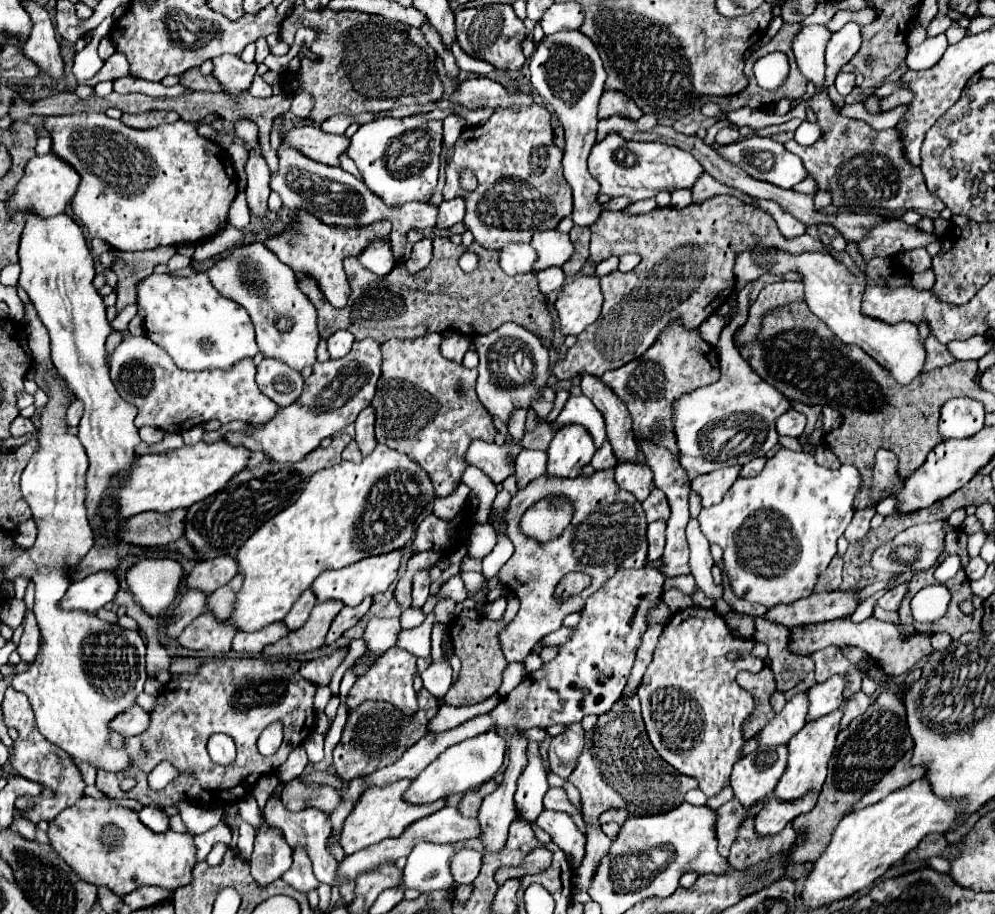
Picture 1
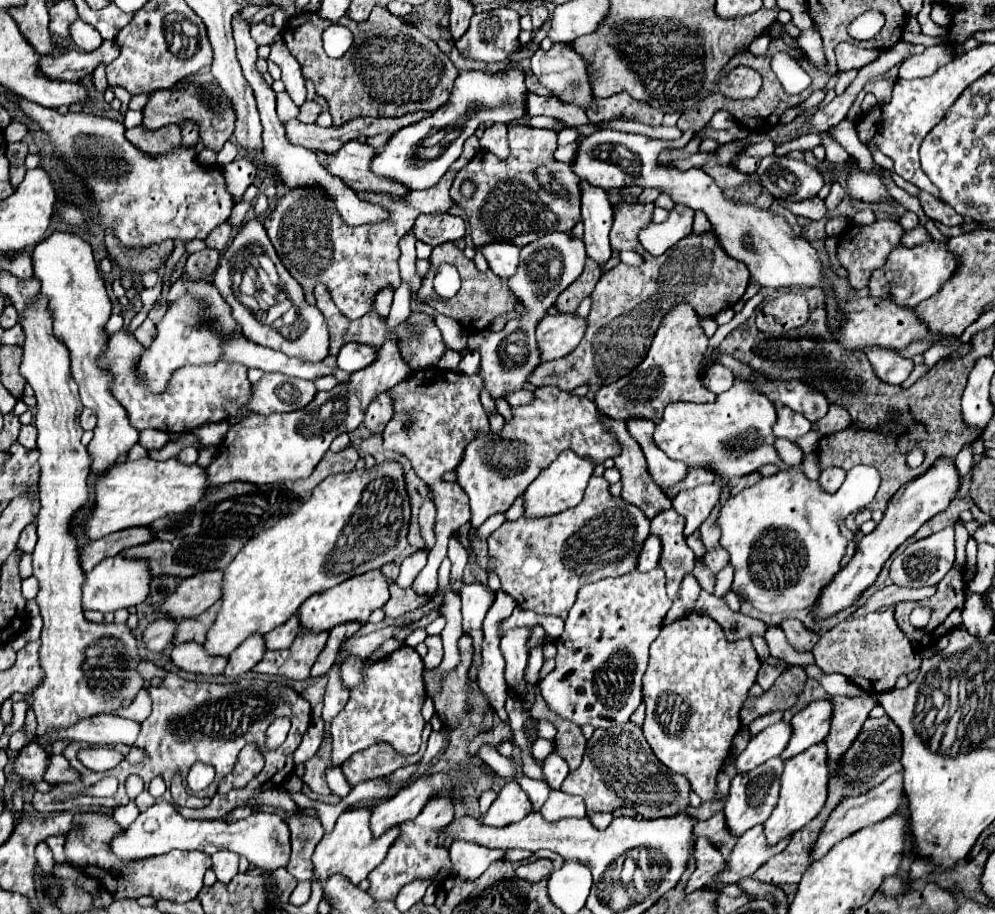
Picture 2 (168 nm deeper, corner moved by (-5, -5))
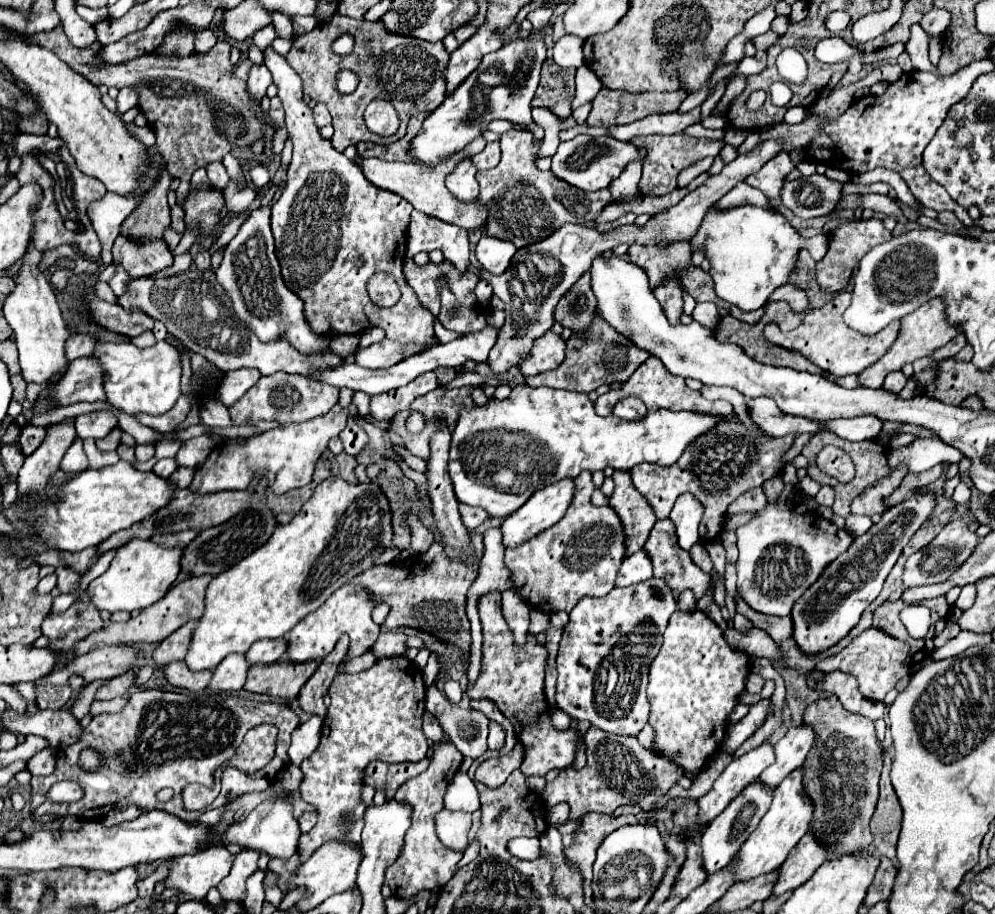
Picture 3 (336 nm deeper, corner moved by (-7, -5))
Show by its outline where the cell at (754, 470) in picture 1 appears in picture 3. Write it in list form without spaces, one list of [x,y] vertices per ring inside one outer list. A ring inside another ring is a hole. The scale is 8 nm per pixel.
[[[763,488],[745,492],[743,496],[739,496],[739,500],[735,500],[729,506],[729,514],[741,514],[741,512],[757,512],[763,510],[763,506],[767,504],[767,498],[763,494]]]

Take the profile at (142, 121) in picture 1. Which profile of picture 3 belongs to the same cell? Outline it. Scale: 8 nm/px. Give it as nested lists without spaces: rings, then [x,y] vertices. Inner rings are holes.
[[[163,170],[159,182],[145,194],[143,204],[133,210],[133,214],[123,222],[121,234],[131,236],[137,240],[145,238],[161,238],[163,230],[171,224],[169,206],[167,206],[167,192],[173,178],[167,170]]]

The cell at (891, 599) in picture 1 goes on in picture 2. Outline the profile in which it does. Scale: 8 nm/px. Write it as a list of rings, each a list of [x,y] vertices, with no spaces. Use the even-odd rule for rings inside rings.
[[[889,606],[883,614],[873,612],[855,620],[847,620],[831,628],[821,636],[821,642],[813,648],[815,664],[823,672],[837,672],[861,686],[865,692],[891,690],[901,674],[909,674],[919,668],[921,656],[913,650],[909,638],[897,626],[893,618],[895,606]]]

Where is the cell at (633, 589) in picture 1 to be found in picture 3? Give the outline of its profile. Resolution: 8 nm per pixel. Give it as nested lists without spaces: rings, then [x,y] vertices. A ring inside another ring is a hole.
[[[649,578],[627,588],[613,588],[611,594],[603,598],[583,598],[569,614],[571,620],[565,626],[559,644],[557,706],[571,718],[587,720],[605,732],[637,736],[649,720],[649,702],[645,696],[649,666],[663,644],[663,630],[675,610],[677,602],[671,588],[659,578]]]

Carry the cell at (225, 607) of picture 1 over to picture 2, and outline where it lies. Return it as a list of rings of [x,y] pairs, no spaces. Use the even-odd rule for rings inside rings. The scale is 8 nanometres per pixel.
[[[219,600],[217,604],[213,604],[209,610],[205,610],[201,616],[181,620],[179,626],[177,626],[177,634],[175,634],[173,644],[181,644],[181,642],[187,642],[187,640],[203,642],[209,626],[211,626],[211,624],[215,622],[215,618],[217,618],[217,610],[219,610],[219,608],[221,608],[221,600]]]

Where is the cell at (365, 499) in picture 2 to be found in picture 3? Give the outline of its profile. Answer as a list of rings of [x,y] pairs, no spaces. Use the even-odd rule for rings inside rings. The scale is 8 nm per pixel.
[[[343,478],[323,480],[303,510],[289,524],[279,524],[267,544],[209,582],[205,594],[205,612],[193,630],[185,656],[187,668],[191,672],[213,670],[225,656],[233,652],[245,654],[257,640],[283,638],[307,614],[317,610],[337,588],[371,568],[381,552],[393,544],[391,540],[393,532],[389,502],[375,482],[353,486]]]

